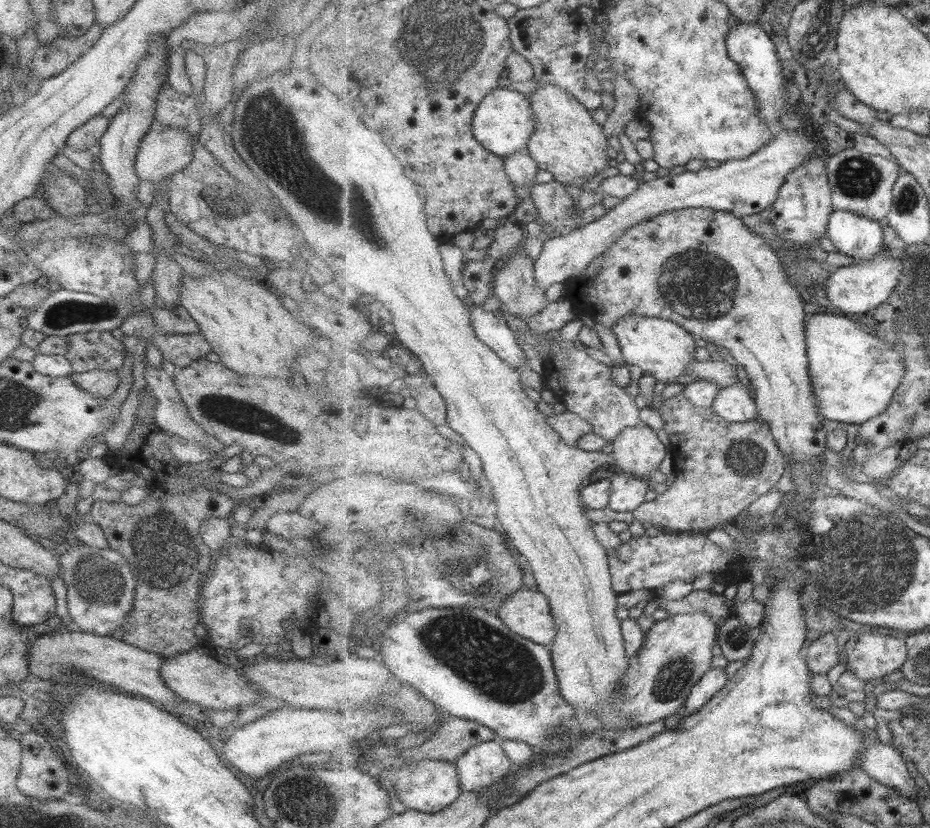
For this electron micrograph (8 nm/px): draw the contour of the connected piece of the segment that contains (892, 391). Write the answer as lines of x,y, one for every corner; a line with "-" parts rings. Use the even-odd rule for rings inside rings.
833,310
810,315
806,320
805,336
813,393
821,417
861,426
889,408
905,376
901,352

